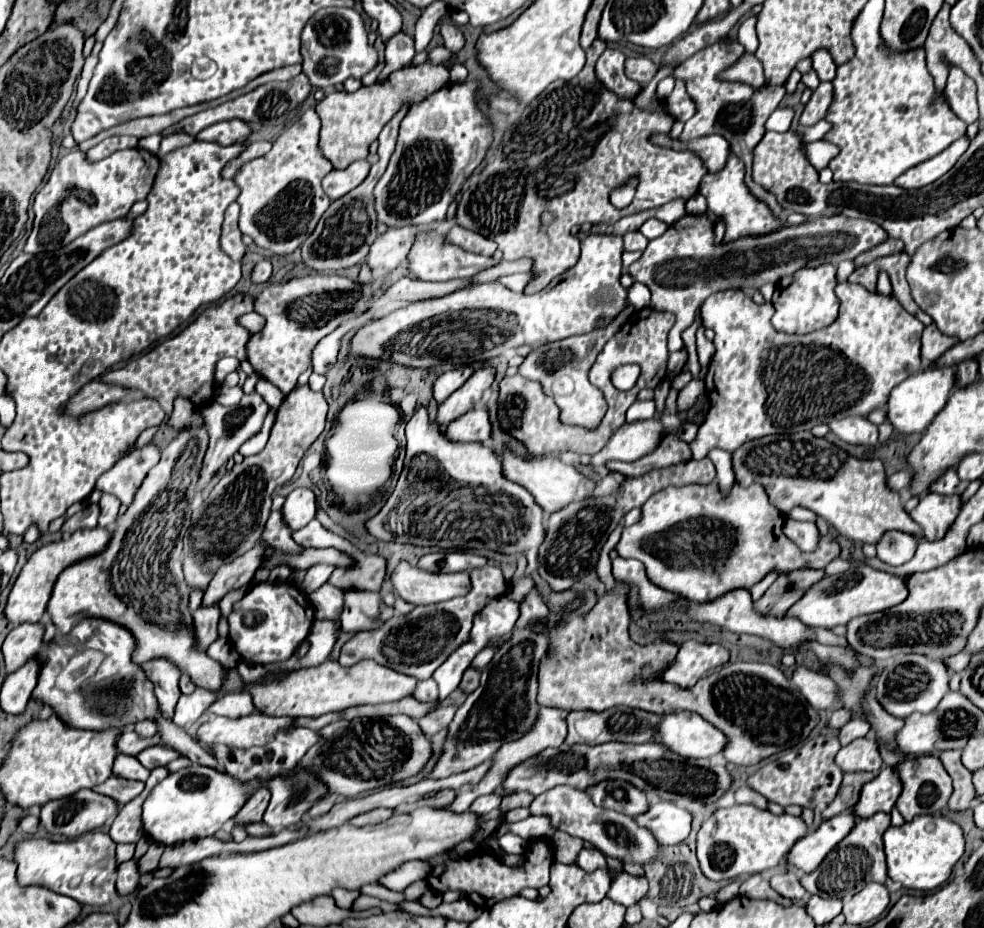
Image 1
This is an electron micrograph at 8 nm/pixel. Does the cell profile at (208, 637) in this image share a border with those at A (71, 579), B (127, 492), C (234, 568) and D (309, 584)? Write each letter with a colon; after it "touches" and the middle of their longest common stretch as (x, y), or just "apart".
A: touches (195, 634)
B: apart
C: touches (209, 605)
D: apart

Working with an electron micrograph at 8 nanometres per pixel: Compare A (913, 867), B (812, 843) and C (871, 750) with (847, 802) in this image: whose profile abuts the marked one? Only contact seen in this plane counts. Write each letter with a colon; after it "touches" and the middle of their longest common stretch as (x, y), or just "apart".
A: apart
B: touches (838, 813)
C: touches (861, 771)

